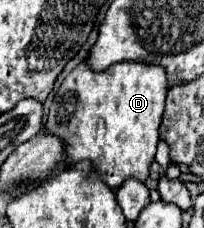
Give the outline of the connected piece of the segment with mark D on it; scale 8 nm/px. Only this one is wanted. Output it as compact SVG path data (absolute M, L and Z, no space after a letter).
M80 62L58 88L44 132L62 140L68 166L88 160L112 190L118 190L128 178L146 182L160 140L158 128L166 90L166 76L160 66L118 62L104 72L92 72L86 62Z

